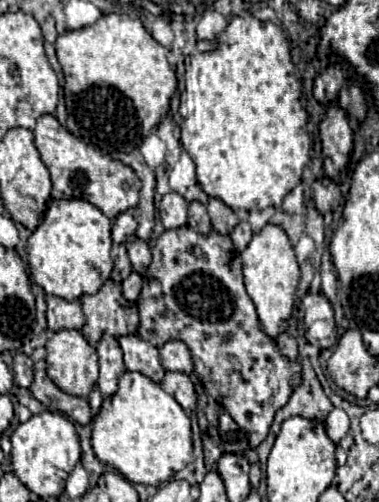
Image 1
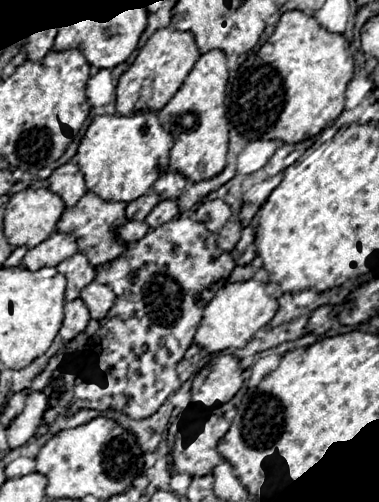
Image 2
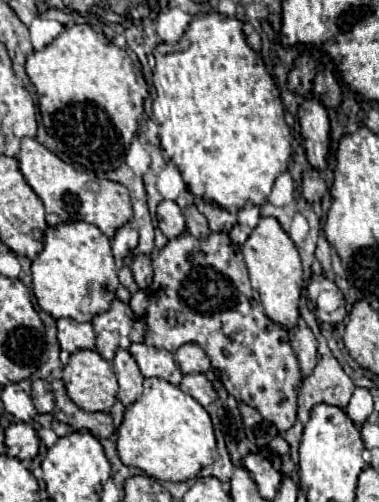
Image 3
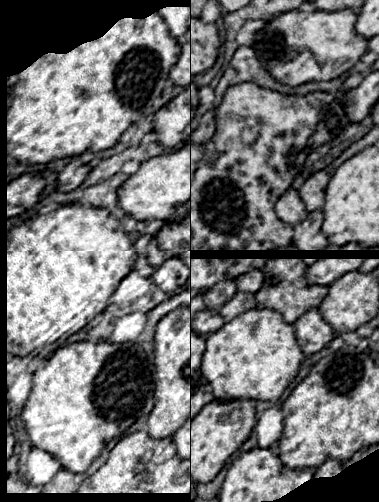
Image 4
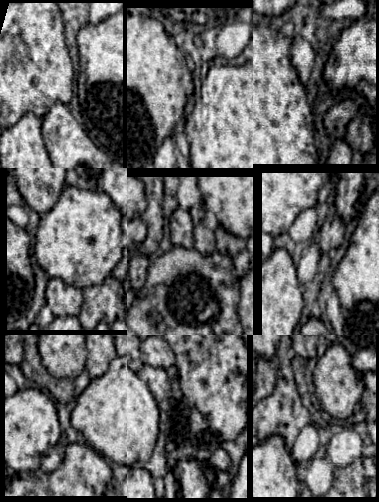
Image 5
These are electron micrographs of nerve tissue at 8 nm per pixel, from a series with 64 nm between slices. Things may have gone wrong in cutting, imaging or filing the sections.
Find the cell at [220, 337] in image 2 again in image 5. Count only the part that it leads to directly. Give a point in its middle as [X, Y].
[275, 306]

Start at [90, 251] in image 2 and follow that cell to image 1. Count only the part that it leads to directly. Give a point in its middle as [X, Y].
[107, 313]

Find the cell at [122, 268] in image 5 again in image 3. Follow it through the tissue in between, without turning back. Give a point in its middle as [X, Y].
[128, 287]

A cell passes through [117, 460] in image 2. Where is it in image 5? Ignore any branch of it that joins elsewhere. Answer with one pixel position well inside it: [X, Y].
[266, 491]

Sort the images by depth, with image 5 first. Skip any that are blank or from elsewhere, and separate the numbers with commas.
5, 3, 1, 4, 2

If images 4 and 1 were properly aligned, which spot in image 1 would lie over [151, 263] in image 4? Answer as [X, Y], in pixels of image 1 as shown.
[193, 200]

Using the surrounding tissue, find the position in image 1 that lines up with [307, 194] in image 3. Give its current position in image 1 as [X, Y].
[319, 211]

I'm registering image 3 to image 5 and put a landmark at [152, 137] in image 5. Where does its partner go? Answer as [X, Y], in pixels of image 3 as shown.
[121, 143]

